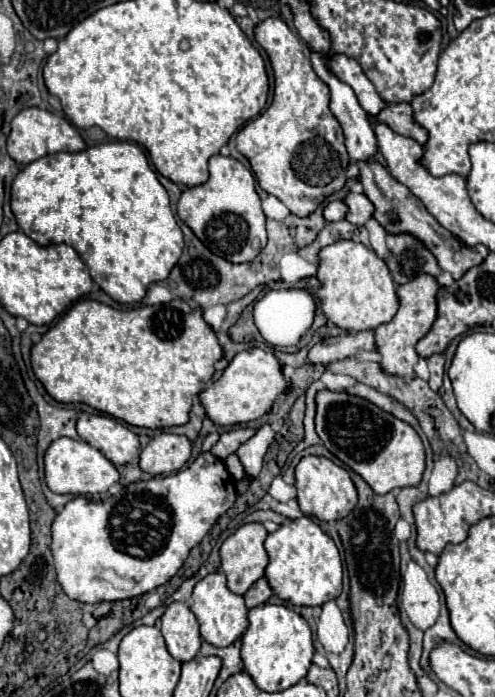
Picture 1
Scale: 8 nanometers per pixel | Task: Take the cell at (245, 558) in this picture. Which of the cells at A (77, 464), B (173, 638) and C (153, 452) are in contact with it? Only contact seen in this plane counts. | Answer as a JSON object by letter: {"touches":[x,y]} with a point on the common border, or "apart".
{"A":"apart","B":"apart","C":"apart"}

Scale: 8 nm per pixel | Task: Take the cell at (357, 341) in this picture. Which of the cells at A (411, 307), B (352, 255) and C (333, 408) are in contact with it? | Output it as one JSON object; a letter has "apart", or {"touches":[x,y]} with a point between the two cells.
{"A":{"touches":[374,339]},"B":{"touches":[356,331]},"C":"apart"}

